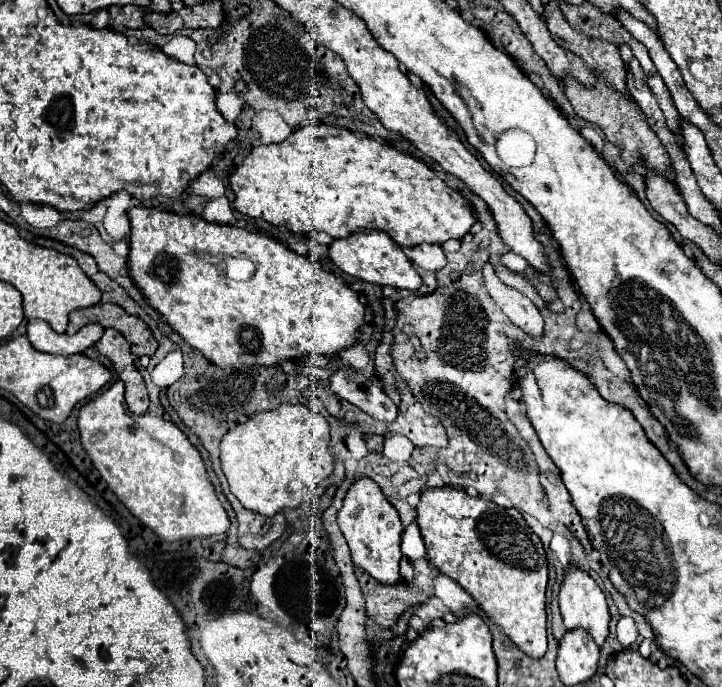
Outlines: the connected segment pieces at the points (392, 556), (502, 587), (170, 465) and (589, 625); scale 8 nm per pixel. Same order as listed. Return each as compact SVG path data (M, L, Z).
M358 478L352 482L344 506L338 512L338 526L350 546L352 562L366 570L382 584L396 584L400 580L398 562L402 558L400 552L400 538L402 538L402 524L396 508L388 502L382 488L370 478Z
M442 486L424 488L416 506L416 522L426 546L430 564L456 580L488 614L488 618L530 658L542 658L546 652L546 610L544 594L548 582L548 562L540 538L530 530L516 508L502 508L482 496L470 496L462 488Z
M120 380L80 408L78 430L84 450L110 490L160 538L174 542L228 530L228 514L206 476L200 452L174 422L150 414L132 414L126 408L124 384Z
M578 564L564 566L564 580L562 580L562 586L560 586L558 602L560 602L560 612L562 612L562 618L564 618L564 626L568 630L584 628L594 638L594 642L598 646L604 644L604 640L608 636L608 622L610 622L606 596L600 590L600 586L594 582L594 578L588 572L584 572Z

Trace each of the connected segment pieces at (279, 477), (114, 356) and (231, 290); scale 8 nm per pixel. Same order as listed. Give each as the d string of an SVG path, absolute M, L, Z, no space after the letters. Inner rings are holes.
M280 404L274 410L252 414L244 424L228 430L220 442L220 460L230 492L244 508L266 516L282 508L296 508L334 470L328 442L328 420L302 404Z
M106 328L104 336L94 344L94 348L104 354L106 358L110 358L114 362L114 370L116 370L116 360L132 360L132 352L130 352L130 344L126 342L126 338L114 330L114 328Z
M132 206L128 210L128 220L128 268L134 284L142 290L148 304L212 364L222 368L242 362L276 366L280 360L294 360L310 354L328 356L340 352L344 346L356 344L358 328L364 324L364 304L348 284L340 282L332 272L326 272L320 262L292 252L266 234L212 224L194 214ZM244 328L252 328L256 338L242 346L240 334Z

